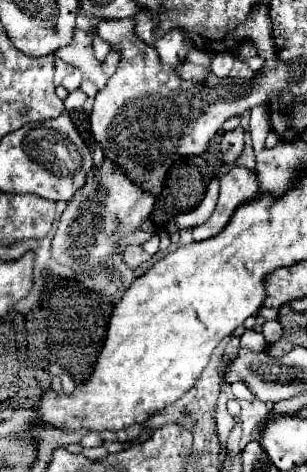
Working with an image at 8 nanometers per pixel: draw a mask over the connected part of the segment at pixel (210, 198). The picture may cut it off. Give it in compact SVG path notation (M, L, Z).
M213 179L205 191L205 197L201 199L201 203L187 211L187 213L181 213L175 217L175 221L181 225L181 227L197 227L201 225L215 209L215 203L217 203L217 197L219 197L219 181Z

